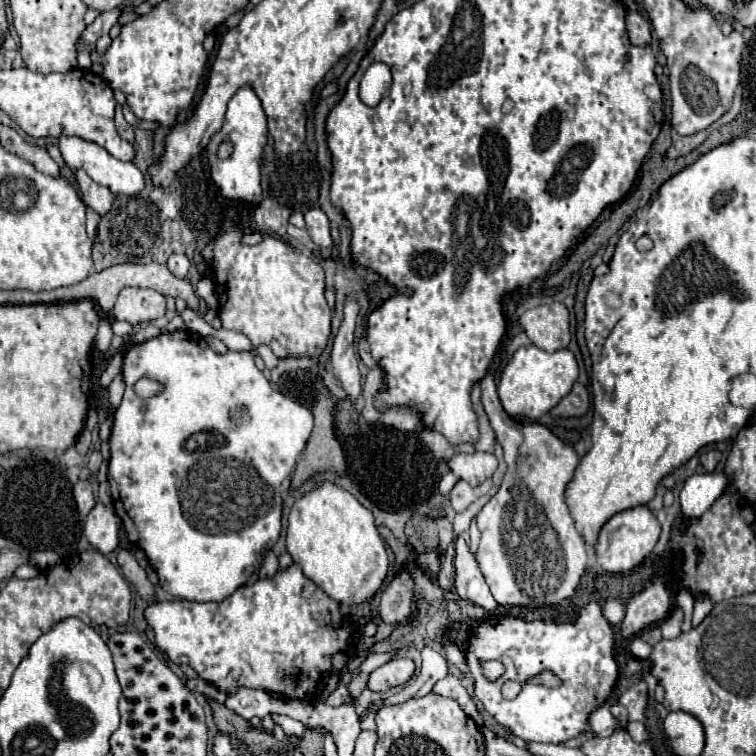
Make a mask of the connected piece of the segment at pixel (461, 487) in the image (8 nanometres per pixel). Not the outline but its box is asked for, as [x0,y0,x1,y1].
[451,480,491,512]

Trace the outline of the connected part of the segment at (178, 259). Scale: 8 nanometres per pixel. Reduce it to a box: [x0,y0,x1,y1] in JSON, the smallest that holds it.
[167,254,189,278]

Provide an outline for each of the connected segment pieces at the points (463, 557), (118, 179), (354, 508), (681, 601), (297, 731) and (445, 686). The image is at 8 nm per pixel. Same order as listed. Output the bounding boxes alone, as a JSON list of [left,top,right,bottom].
[[455,538,497,612],[59,136,145,196],[287,482,389,604],[677,590,695,632],[271,714,305,740],[435,676,483,724]]

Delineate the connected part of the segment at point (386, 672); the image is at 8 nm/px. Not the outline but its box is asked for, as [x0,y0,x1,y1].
[367,658,415,692]

